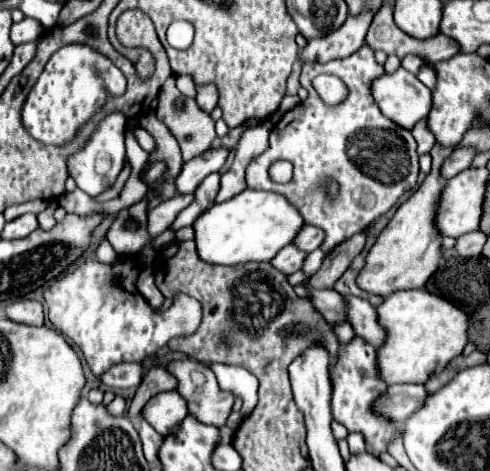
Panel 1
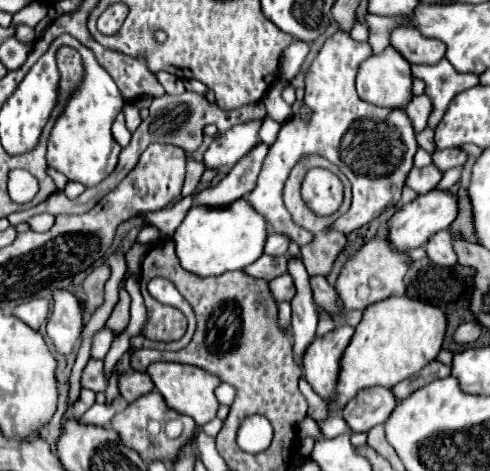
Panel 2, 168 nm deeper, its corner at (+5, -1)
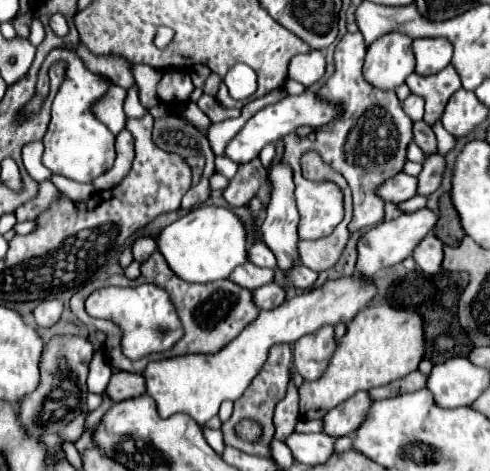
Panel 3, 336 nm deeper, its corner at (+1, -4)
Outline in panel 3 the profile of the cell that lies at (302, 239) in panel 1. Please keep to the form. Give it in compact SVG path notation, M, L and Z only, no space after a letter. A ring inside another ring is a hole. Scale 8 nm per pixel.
M254 243L254 245L248 249L248 259L250 259L252 263L256 263L258 267L276 269L276 257L274 257L274 253L268 249L266 243Z

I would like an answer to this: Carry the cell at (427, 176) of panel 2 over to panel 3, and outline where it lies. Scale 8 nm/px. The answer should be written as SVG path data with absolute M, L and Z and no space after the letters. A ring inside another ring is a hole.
M400 173L392 179L388 179L378 195L384 199L384 201L394 201L394 203L402 203L414 195L418 195L418 179L412 177L412 175L406 175L406 173Z

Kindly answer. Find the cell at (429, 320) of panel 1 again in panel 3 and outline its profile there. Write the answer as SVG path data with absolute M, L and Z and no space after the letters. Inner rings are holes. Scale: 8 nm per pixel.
M392 305L366 307L348 323L348 333L340 339L336 353L330 359L328 371L318 381L306 381L300 391L300 417L316 419L316 413L326 413L344 403L358 391L382 387L402 379L418 369L426 353L424 319L410 309L396 309Z

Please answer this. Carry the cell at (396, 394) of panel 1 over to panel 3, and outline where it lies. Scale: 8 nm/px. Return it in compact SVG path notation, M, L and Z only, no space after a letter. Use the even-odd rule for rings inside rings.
M360 391L352 395L344 403L340 403L340 407L328 411L328 415L324 417L324 433L332 437L344 437L358 431L358 427L368 417L372 403L374 399L370 397L368 391Z

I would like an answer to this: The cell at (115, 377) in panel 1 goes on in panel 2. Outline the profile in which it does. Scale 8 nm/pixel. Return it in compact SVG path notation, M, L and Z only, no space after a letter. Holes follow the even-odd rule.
M90 358L86 368L82 370L82 378L80 384L96 384L96 392L104 392L106 390L106 380L104 380L104 370L102 370L102 360Z

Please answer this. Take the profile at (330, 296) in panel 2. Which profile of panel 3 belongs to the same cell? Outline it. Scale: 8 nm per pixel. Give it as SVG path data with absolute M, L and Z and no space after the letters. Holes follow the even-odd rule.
M304 265L296 267L296 271L292 271L292 275L286 275L288 285L300 287L300 289L314 289L316 279L318 279L318 273L314 273L312 269L308 269Z

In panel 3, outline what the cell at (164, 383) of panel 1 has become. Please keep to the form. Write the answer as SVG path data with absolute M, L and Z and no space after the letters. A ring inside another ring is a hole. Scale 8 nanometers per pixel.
M118 371L112 375L106 393L110 399L114 401L126 401L126 399L134 399L146 393L146 379L140 373L126 373L126 371Z

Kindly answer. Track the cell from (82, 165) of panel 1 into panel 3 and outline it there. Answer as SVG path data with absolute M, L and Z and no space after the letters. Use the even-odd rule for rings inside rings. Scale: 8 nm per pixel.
M80 65L66 67L66 79L60 85L60 91L52 103L52 121L42 139L46 147L42 161L52 173L64 175L78 183L92 183L96 177L100 177L114 165L116 137L92 113L92 107L108 93L108 89L110 89L110 83L104 77L88 69L80 69Z

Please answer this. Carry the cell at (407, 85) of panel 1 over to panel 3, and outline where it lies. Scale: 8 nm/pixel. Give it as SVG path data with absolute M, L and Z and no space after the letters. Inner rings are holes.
M384 35L384 39L378 39L378 43L372 43L368 47L368 55L364 61L364 79L380 89L380 91L396 91L406 77L414 71L414 55L412 55L412 39L404 35Z

